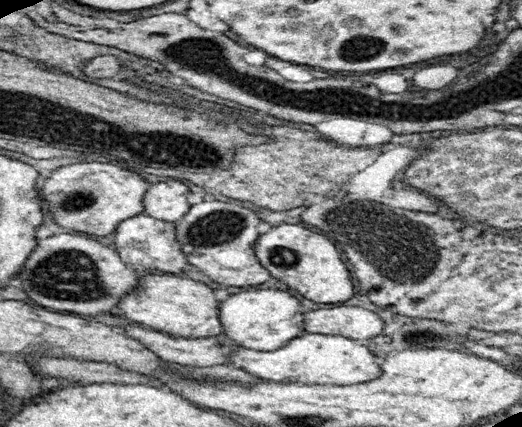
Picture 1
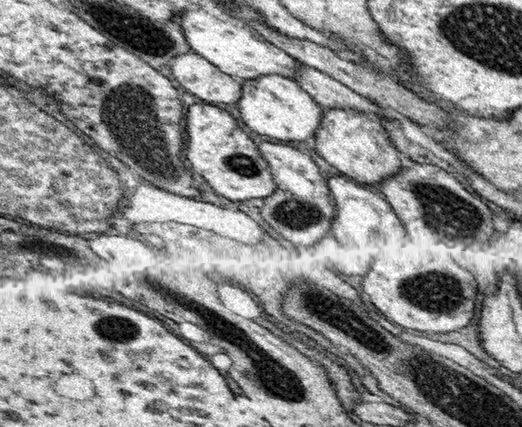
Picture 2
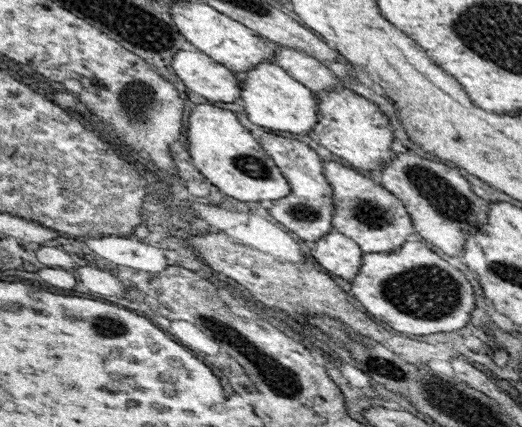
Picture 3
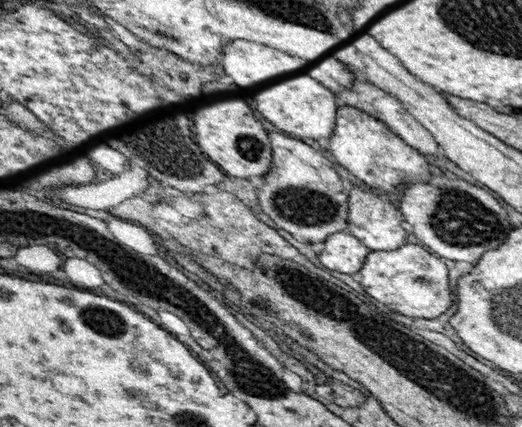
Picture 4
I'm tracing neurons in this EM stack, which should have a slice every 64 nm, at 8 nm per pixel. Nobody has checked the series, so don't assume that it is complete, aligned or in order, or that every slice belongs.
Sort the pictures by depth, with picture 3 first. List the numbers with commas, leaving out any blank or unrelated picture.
3, 2, 1, 4

